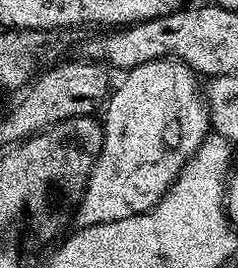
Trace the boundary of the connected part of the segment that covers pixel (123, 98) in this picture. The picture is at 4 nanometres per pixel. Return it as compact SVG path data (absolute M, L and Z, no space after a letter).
M174 58L153 60L149 64L141 64L126 71L122 78L123 83L120 86L118 83L106 99L105 109L102 111L103 122L101 118L103 143L89 172L85 192L73 210L74 225L76 222L76 227L79 228L109 226L117 220L141 216L154 210L155 205L163 201L163 197L175 185L183 165L195 155L211 130L211 116L207 113L207 104L201 93L200 79L184 62Z

